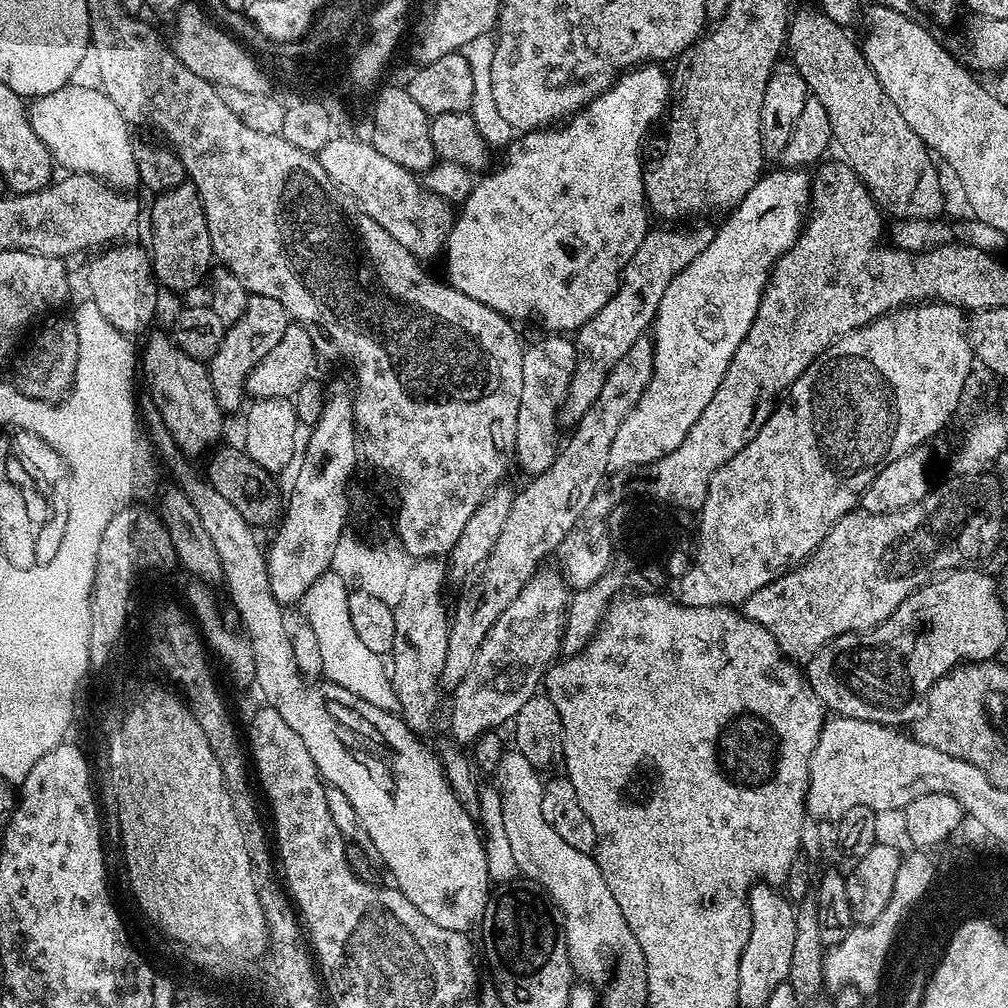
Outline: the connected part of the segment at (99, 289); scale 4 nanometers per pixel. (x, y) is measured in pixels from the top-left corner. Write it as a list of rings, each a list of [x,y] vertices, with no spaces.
[[[120,242],[109,247],[93,262],[88,272],[88,292],[92,295],[89,296],[90,303],[96,307],[96,312],[102,314],[114,330],[132,338],[135,332],[142,331],[155,318],[161,289],[152,270],[149,249],[128,243]]]

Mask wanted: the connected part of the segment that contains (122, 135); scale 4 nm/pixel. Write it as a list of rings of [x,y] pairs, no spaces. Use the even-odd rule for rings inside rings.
[[[69,82],[65,88],[56,88],[54,94],[35,97],[27,105],[30,126],[45,144],[53,161],[65,168],[65,173],[93,176],[95,180],[102,180],[114,189],[132,190],[132,187],[140,184],[140,165],[136,162],[137,149],[132,148],[133,129],[128,119],[99,87],[87,88],[84,84],[76,83]]]

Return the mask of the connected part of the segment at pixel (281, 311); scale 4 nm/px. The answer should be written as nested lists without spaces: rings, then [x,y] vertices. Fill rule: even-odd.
[[[249,295],[248,305],[242,318],[227,325],[224,341],[207,365],[208,376],[212,379],[212,389],[221,409],[225,413],[236,412],[245,407],[246,389],[253,372],[264,363],[264,359],[282,342],[290,323],[290,314],[277,299]]]

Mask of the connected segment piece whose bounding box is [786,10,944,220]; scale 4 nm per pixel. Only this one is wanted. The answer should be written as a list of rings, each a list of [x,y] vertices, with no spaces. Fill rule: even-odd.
[[[818,10],[804,12],[797,17],[795,15],[789,25],[786,45],[788,54],[791,54],[790,62],[806,82],[809,93],[826,107],[833,139],[844,150],[851,171],[856,173],[861,183],[879,199],[901,202],[903,215],[919,219],[937,219],[944,208],[944,194],[938,172],[932,162],[931,151],[918,134],[907,125],[906,118],[899,113],[886,90],[882,88],[873,68],[866,62],[863,49],[857,41],[855,44],[845,31],[847,29],[843,25],[836,24]]]

